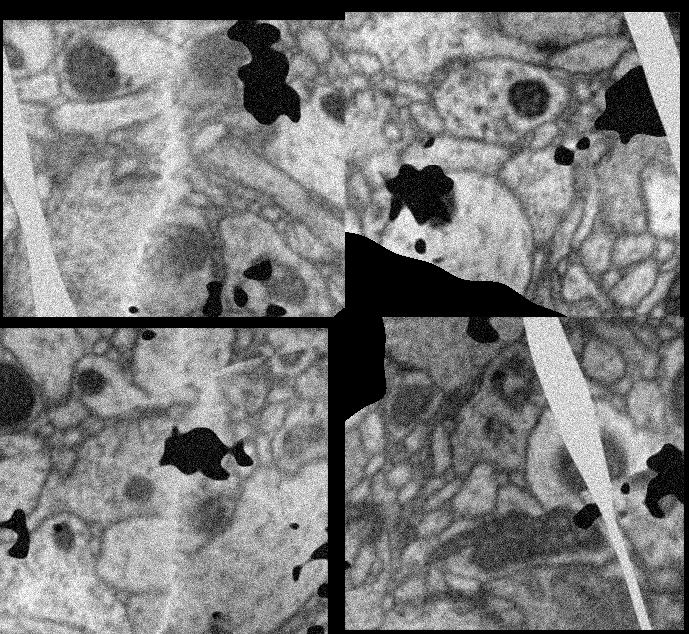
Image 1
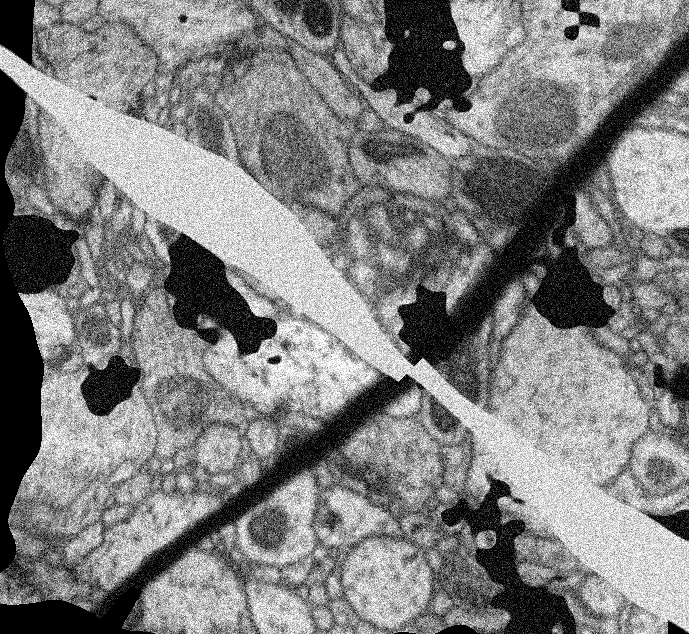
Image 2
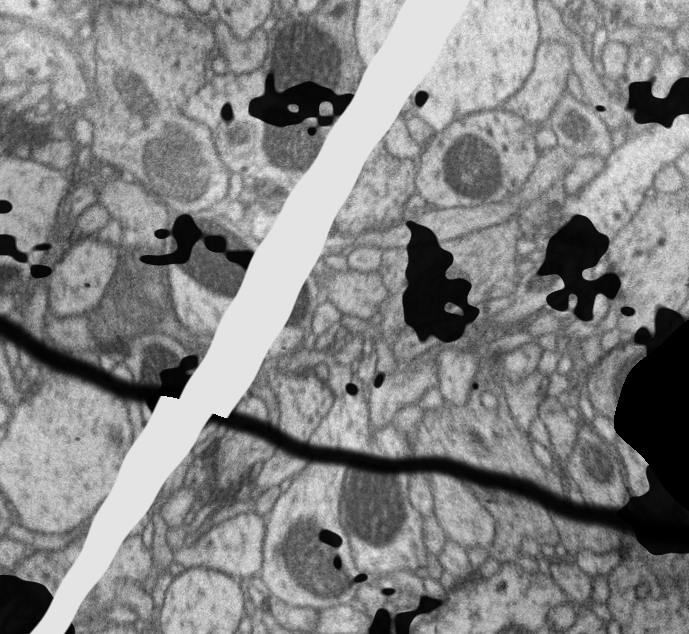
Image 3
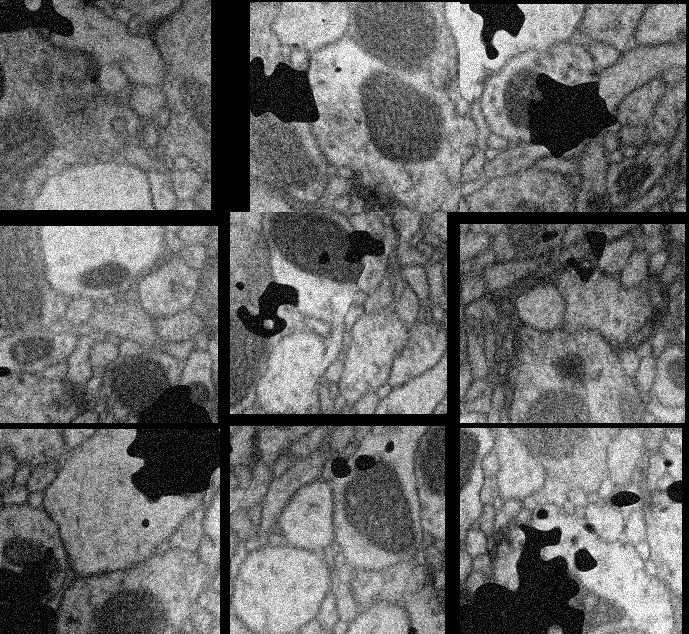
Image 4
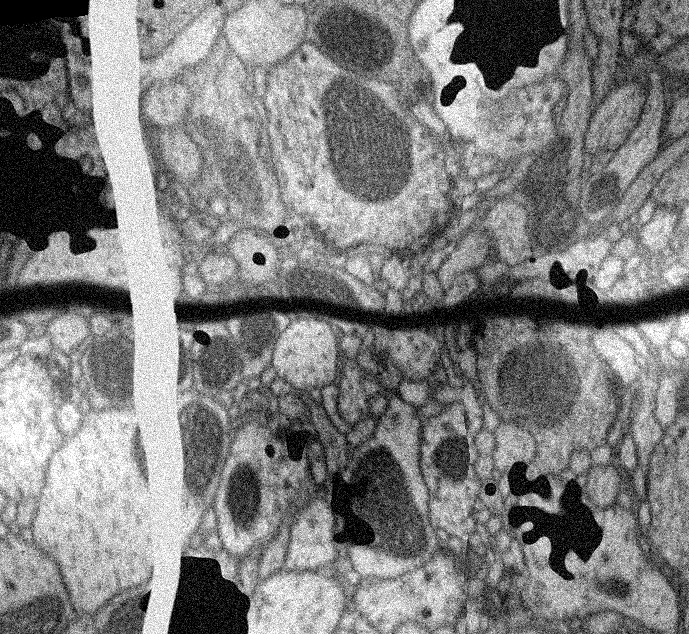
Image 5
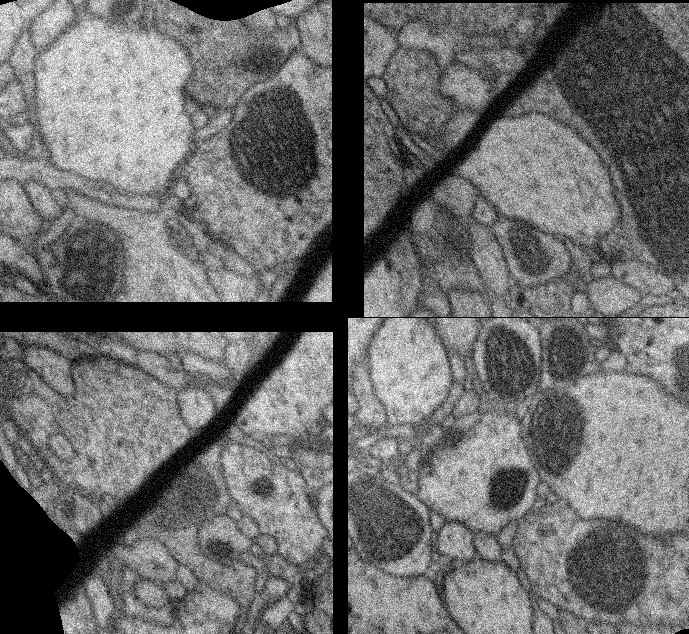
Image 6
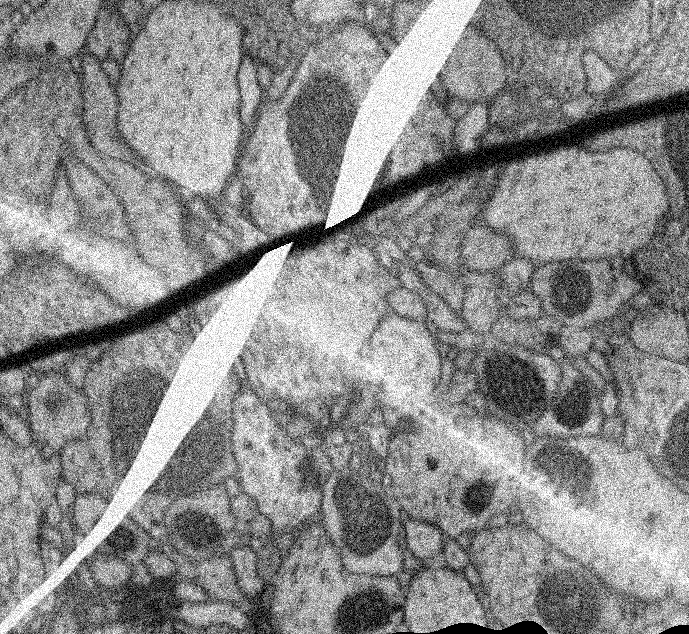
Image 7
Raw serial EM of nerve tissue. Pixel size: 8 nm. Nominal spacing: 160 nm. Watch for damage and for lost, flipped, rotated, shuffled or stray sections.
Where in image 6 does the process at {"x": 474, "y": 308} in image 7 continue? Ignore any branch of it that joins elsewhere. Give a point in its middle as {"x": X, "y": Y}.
{"x": 488, "y": 260}

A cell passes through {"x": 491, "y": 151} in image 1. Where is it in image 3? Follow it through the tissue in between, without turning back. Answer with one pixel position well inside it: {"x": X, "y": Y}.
{"x": 553, "y": 64}

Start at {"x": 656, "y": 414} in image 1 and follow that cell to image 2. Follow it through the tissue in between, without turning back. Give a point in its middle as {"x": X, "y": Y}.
{"x": 262, "y": 437}

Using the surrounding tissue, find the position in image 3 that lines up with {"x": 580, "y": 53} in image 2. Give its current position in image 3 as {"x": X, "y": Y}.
{"x": 147, "y": 102}

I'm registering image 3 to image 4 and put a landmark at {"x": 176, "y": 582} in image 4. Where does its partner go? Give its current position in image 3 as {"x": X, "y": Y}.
{"x": 133, "y": 569}

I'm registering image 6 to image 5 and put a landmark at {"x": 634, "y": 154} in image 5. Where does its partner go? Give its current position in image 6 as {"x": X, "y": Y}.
{"x": 7, "y": 238}

